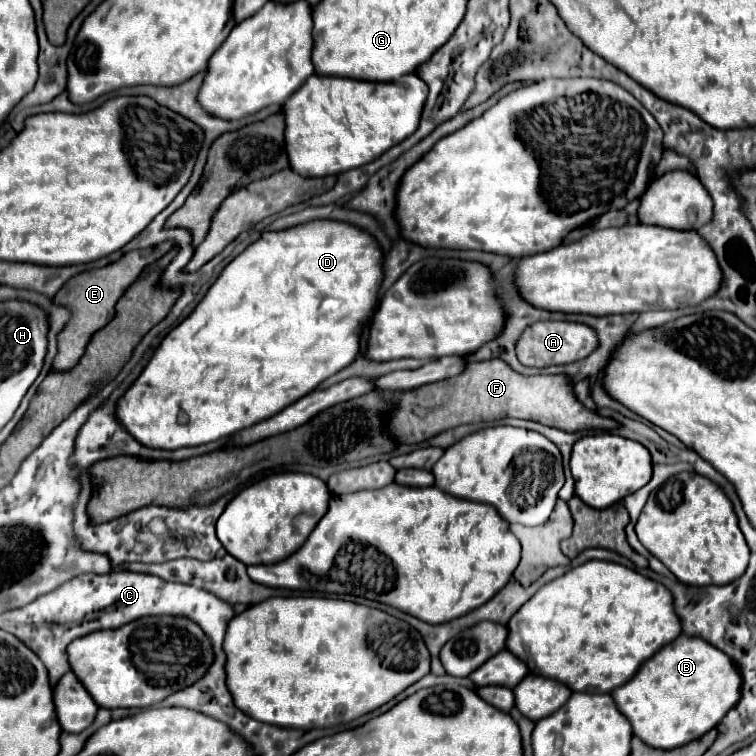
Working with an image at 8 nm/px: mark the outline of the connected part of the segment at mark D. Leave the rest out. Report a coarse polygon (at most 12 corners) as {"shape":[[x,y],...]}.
{"shape":[[263,232],[117,404],[145,446],[215,442],[349,366],[385,254]]}

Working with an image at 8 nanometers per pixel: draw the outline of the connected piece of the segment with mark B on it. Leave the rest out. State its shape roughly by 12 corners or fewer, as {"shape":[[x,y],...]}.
{"shape":[[681,634],[611,696],[651,748],[739,702],[721,650]]}

